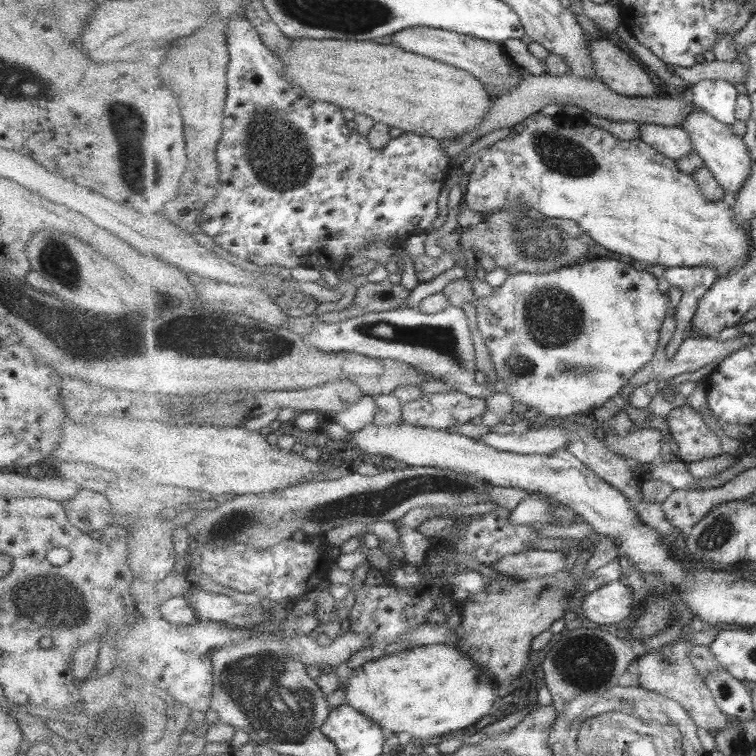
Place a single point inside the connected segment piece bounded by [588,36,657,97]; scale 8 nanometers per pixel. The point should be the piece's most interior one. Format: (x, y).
(621, 73)

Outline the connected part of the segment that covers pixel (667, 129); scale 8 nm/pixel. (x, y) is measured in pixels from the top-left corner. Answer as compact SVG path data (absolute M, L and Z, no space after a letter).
M642 123L639 126L640 138L643 142L656 147L658 151L672 159L680 159L694 150L694 144L681 125L663 126Z

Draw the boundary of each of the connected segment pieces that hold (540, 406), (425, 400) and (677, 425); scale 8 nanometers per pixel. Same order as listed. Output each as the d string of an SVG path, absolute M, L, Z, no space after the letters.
M589 258L578 265L569 266L569 268L557 270L557 272L509 274L501 286L493 288L490 295L479 298L475 304L477 328L490 353L490 360L494 364L498 380L504 381L506 391L513 397L513 400L525 404L528 408L536 408L538 412L543 412L549 419L568 419L575 414L589 412L591 408L608 406L609 400L615 398L624 386L630 384L630 380L654 359L657 352L661 328L667 318L671 298L669 298L669 294L659 290L656 280L659 278L644 271L640 265L629 265L619 262L619 260L605 260L605 258L599 258L599 260Z
M455 390L427 393L414 401L402 402L405 423L437 430L451 430L481 416L487 409L485 399Z
M685 404L673 408L667 422L671 434L680 446L680 458L684 464L715 458L723 454L721 440L705 424L704 415Z

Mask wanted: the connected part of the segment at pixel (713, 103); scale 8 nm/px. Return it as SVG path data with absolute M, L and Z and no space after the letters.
M705 80L689 90L691 101L727 125L737 122L739 92L731 82Z

